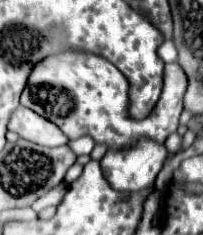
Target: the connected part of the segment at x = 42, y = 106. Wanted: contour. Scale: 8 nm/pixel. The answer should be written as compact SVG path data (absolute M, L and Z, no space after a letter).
M69 49L55 53L53 57L45 57L33 67L21 95L21 105L53 121L69 139L91 135L95 143L109 143L113 149L123 149L125 143L133 145L139 137L165 143L165 139L177 131L187 79L177 63L170 63L165 64L163 81L160 99L152 113L143 121L135 121L127 117L127 79L107 59Z

